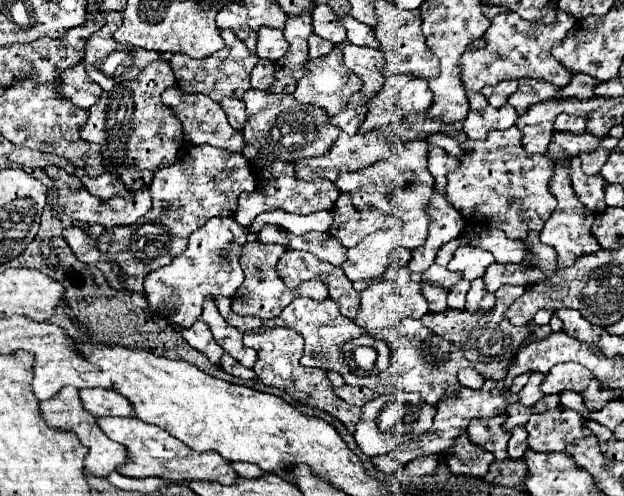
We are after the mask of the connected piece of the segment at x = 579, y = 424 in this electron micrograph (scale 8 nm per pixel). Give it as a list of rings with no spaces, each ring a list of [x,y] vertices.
[[[565,407],[533,415],[525,425],[529,431],[529,447],[533,451],[545,453],[563,451],[565,445],[575,441],[577,437],[591,435],[591,431],[583,427],[583,421],[585,417]]]

